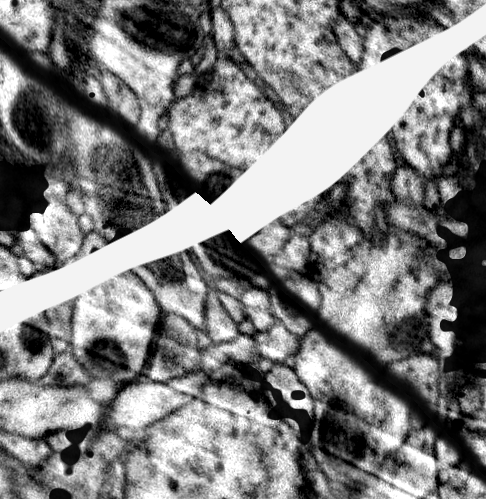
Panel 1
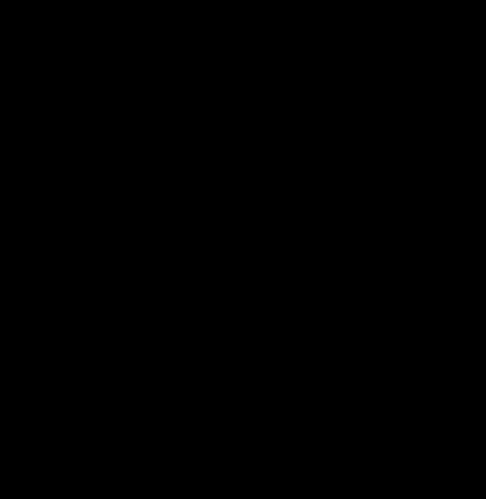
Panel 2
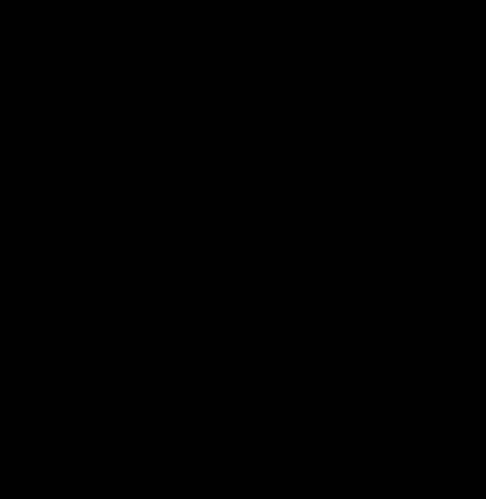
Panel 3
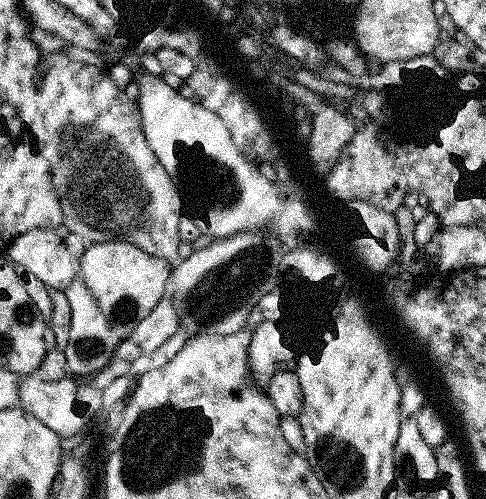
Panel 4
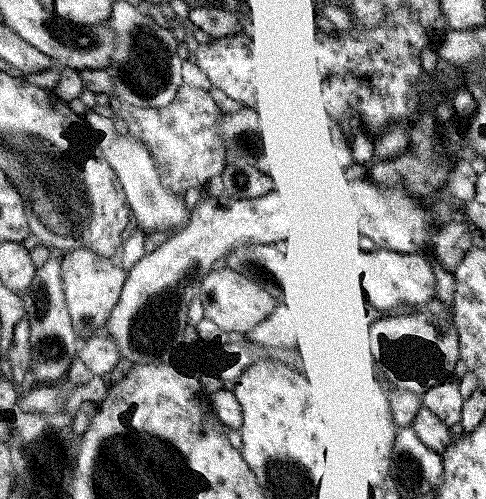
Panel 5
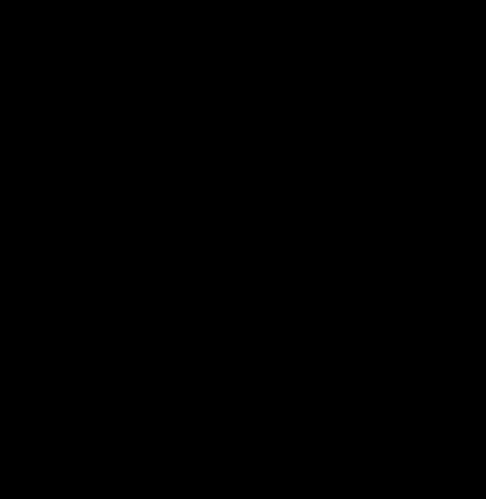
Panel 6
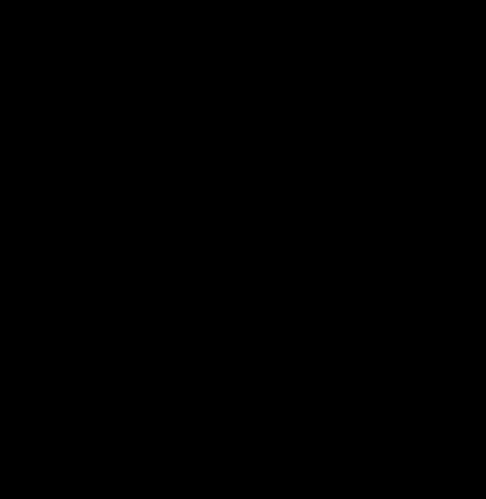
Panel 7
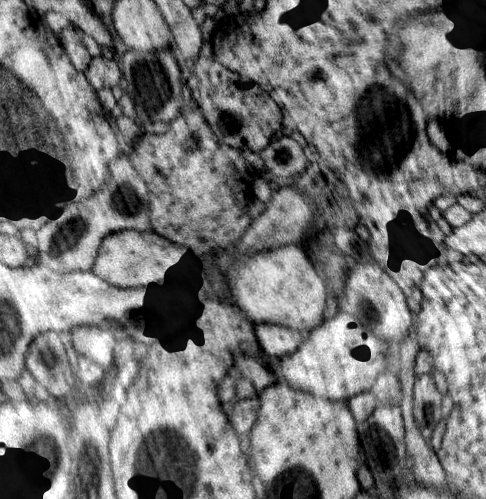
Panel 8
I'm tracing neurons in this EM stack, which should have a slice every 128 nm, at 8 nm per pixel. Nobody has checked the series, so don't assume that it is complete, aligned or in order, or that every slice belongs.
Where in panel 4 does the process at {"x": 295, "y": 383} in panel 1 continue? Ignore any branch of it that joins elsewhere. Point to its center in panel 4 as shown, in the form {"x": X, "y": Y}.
{"x": 285, "y": 391}

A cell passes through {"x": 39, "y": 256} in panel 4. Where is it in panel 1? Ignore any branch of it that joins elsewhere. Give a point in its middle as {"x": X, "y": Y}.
{"x": 58, "y": 228}

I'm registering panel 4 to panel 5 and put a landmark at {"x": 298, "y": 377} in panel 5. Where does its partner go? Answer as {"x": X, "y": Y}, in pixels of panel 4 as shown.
{"x": 364, "y": 354}

